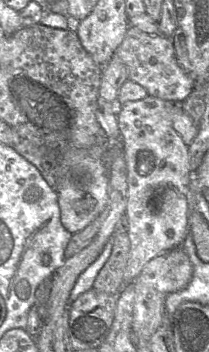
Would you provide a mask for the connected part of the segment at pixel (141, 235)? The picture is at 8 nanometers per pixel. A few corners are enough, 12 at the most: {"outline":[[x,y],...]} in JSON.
{"outline":[[171,102],[116,107],[128,284],[188,234],[189,152]]}

